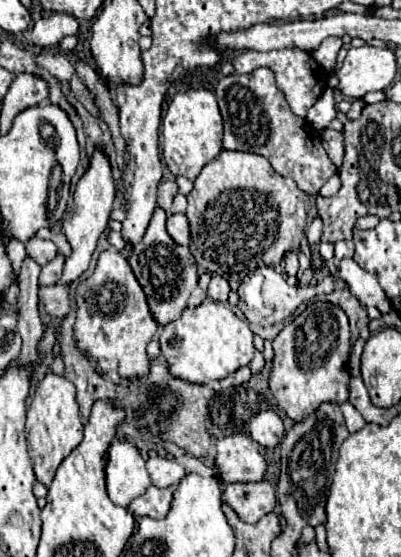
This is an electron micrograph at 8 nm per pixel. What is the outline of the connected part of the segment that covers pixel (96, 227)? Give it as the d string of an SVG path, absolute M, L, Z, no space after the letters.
M95 147L93 157L89 161L89 167L85 169L83 177L79 179L77 187L75 187L75 195L73 195L75 205L65 213L63 217L63 231L73 247L73 253L69 259L65 259L65 269L61 275L61 283L67 285L73 279L77 279L81 273L87 271L91 255L95 251L95 245L101 237L101 233L107 229L109 223L109 215L113 211L113 201L115 201L115 179L111 173L111 163L109 157L103 153L101 147Z

